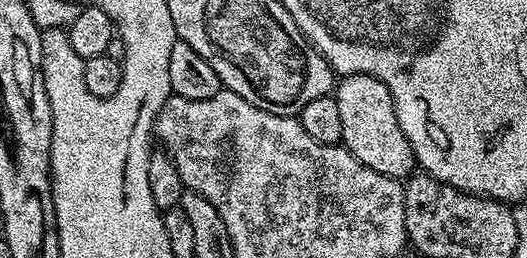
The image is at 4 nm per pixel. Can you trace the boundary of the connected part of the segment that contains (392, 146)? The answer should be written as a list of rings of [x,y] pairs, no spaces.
[[[348,74],[337,83],[332,97],[340,108],[341,145],[346,147],[360,164],[372,168],[389,178],[406,180],[415,173],[414,153],[396,120],[396,108],[392,104],[392,92],[376,76]]]

